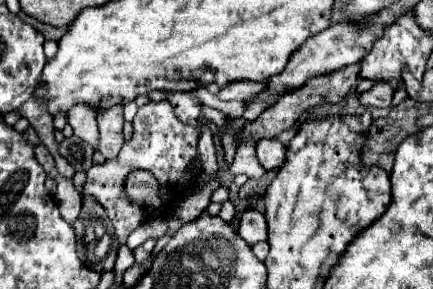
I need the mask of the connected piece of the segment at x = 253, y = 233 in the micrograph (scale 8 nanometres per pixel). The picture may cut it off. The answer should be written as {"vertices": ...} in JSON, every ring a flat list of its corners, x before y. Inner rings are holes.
{"vertices":[[250,208,242,214,240,224,238,224,238,234,252,246,260,240,266,240,268,232,266,232,266,218,264,214,260,214,258,210]]}

